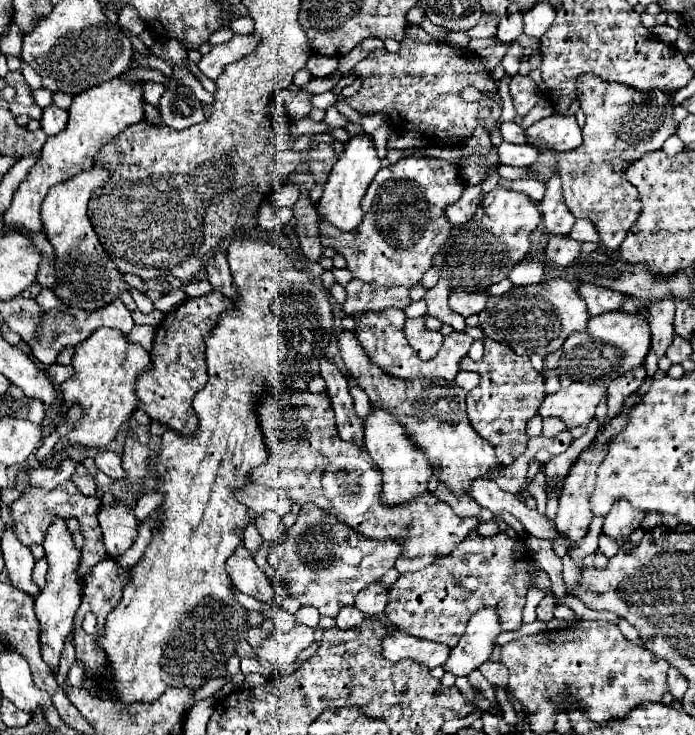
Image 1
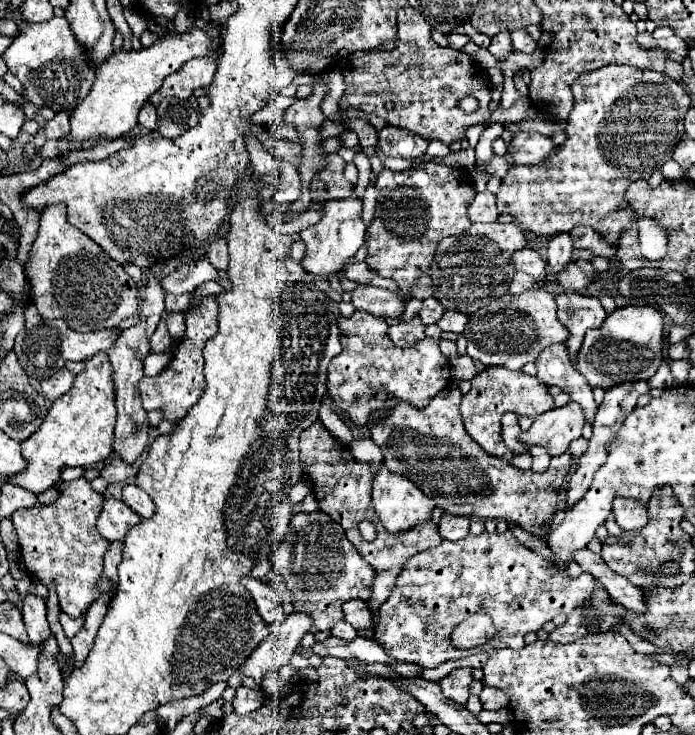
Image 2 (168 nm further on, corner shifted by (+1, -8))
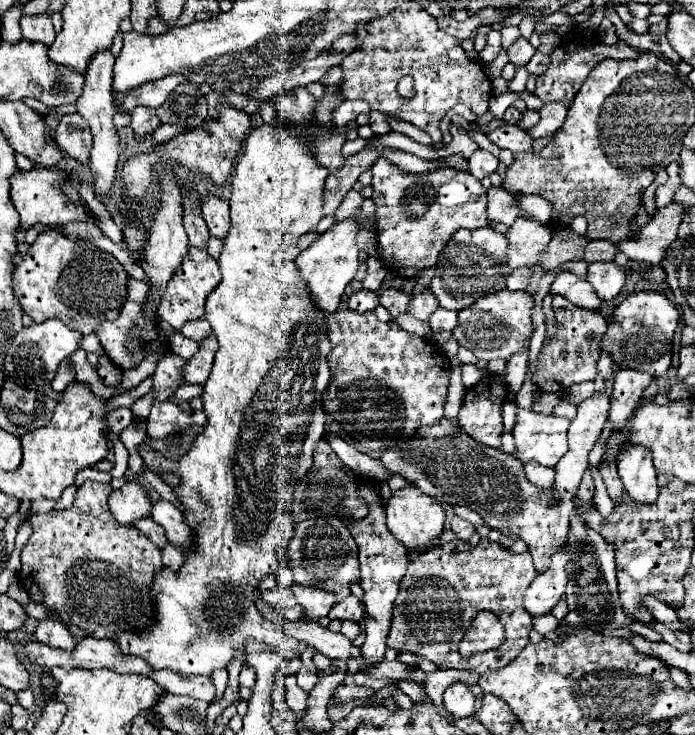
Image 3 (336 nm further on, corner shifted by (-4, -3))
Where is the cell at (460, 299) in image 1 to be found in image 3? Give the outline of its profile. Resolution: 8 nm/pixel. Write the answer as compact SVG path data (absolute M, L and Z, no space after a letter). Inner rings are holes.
M438 307L432 317L428 319L428 325L434 333L438 331L452 331L452 327L456 327L456 311L448 311L448 309L442 309Z

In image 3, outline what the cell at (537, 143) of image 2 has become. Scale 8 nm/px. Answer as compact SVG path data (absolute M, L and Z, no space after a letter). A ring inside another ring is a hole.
M502 125L502 127L496 127L494 131L486 133L486 137L498 145L500 149L508 149L512 153L522 153L522 151L530 151L532 147L532 139L526 135L524 129L516 127L516 125Z

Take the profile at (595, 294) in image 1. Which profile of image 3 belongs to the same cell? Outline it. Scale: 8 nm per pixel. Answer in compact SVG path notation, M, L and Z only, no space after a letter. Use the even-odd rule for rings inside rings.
M554 297L552 309L554 309L558 333L542 345L536 371L530 377L530 381L542 393L560 393L562 389L568 389L574 383L594 379L596 377L596 361L600 357L600 341L606 335L606 321L604 321L602 313L584 311L564 297Z

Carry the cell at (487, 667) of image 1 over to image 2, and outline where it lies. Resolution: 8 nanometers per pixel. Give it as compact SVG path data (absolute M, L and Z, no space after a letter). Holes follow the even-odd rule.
M483 686L483 692L479 694L479 698L483 702L483 708L487 708L487 710L499 710L499 708L509 706L507 694L493 686Z

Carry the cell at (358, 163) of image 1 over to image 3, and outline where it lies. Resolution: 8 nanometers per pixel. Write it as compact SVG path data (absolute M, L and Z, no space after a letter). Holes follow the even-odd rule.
M348 219L344 223L338 223L330 231L326 231L324 235L320 235L312 247L304 249L296 257L296 267L300 271L300 279L306 285L308 295L318 311L334 313L340 305L340 299L344 295L346 285L354 279L354 275L358 271L360 249L356 245L356 229L358 229L356 219Z

